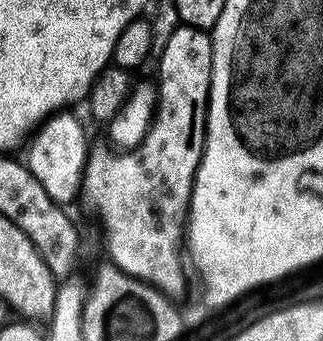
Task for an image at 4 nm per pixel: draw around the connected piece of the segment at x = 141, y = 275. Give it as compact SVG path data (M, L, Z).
M178 26L167 38L162 57L158 60L157 108L146 137L130 151L115 150L106 142L95 148L93 145L86 153L86 169L82 171L80 201L84 207L91 208L106 227L109 263L119 272L151 284L171 298L179 298L186 292L184 237L194 179L198 167L202 165L202 152L206 148L206 107L210 105L213 61L214 41L211 33L201 28Z

